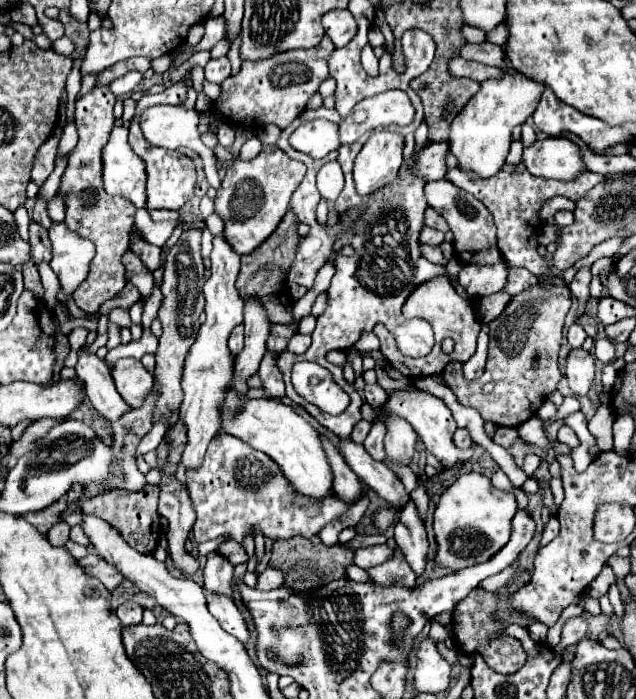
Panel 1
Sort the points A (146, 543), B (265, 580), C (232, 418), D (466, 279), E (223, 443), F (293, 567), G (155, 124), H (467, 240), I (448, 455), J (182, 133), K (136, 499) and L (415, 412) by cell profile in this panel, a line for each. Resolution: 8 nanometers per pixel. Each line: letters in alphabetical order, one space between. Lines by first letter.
A K
B
C
D
E
F
G J
H
I L

